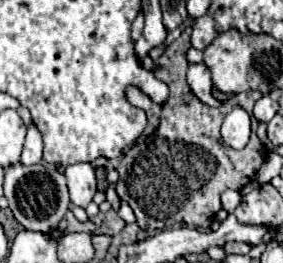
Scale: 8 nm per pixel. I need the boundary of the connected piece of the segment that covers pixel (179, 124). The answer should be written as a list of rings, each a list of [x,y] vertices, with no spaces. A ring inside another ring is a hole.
[[[187,26],[173,44],[165,46],[163,56],[155,60],[153,74],[169,86],[169,100],[161,110],[161,124],[155,136],[149,138],[149,142],[143,142],[143,148],[129,148],[117,166],[117,194],[133,208],[137,224],[143,230],[165,230],[177,222],[209,228],[221,210],[221,192],[227,188],[241,190],[245,184],[249,184],[261,168],[265,156],[263,144],[256,134],[259,123],[255,124],[255,120],[258,121],[252,114],[253,104],[261,94],[253,90],[237,94],[225,102],[225,108],[211,108],[199,102],[185,82],[185,72],[189,66],[185,54],[191,48],[189,36],[191,28]],[[233,104],[239,104],[251,118],[249,144],[241,150],[225,146],[219,134],[219,124]]]

